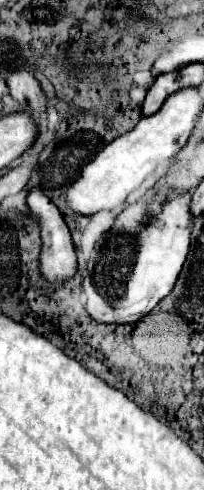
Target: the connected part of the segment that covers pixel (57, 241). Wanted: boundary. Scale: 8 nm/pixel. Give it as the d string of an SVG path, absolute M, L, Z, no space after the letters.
M30 188L28 196L26 196L26 204L30 208L30 212L38 218L40 228L42 228L42 256L40 256L40 272L46 280L50 282L62 282L68 280L70 276L76 274L76 248L72 244L70 238L70 230L60 214L60 210L50 202L50 198L46 194L42 194L42 190L38 188Z

